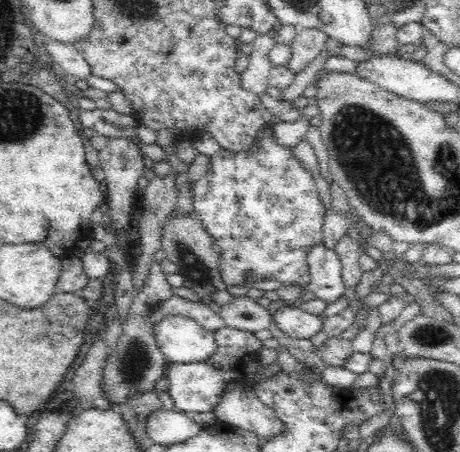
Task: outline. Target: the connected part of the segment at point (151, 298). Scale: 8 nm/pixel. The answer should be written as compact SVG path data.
M153 263L149 269L149 275L144 284L139 288L132 299L125 323L122 325L123 333L117 347L109 350L107 361L103 367L102 395L109 400L111 408L119 406L128 401L130 396L144 393L143 391L158 390L155 383L166 376L166 365L164 354L158 349L157 340L154 335L155 325L165 315L184 315L194 319L205 330L215 331L224 325L224 321L207 304L198 301L189 301L173 294L173 286L167 282L165 272L161 271L159 263Z

